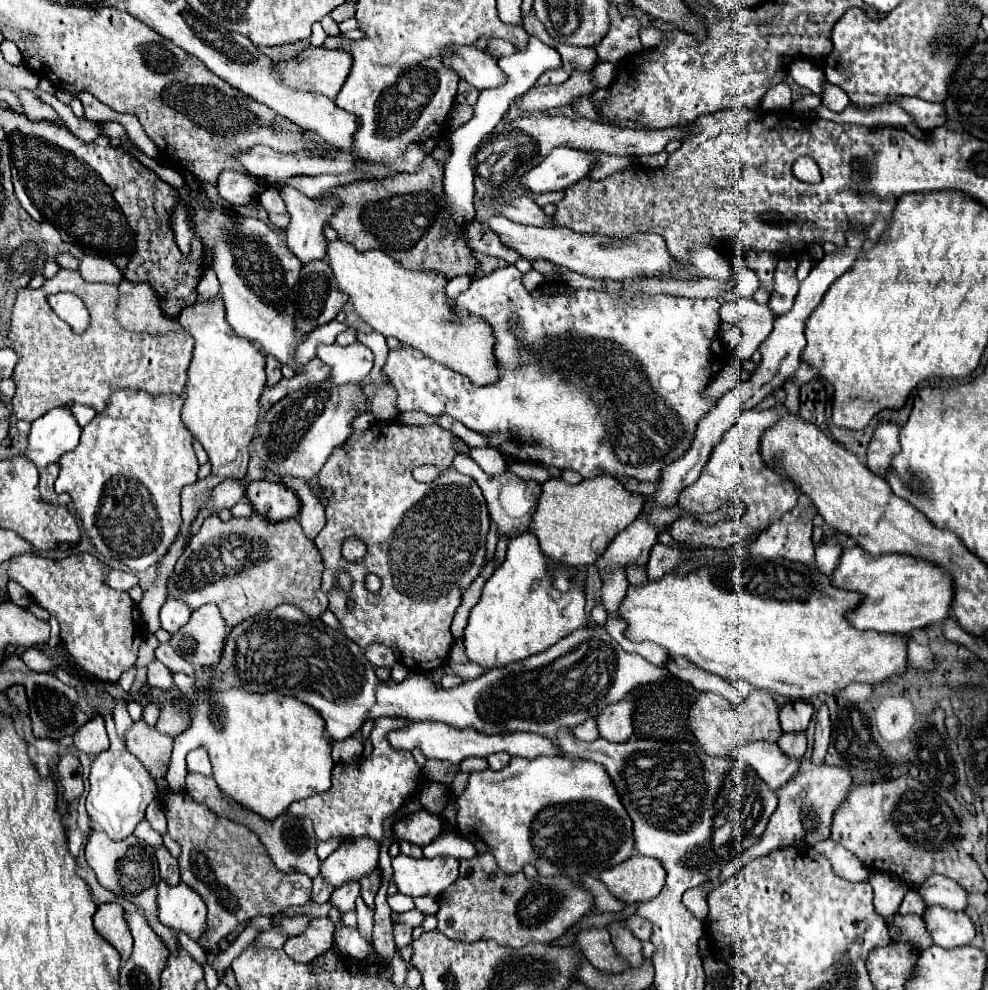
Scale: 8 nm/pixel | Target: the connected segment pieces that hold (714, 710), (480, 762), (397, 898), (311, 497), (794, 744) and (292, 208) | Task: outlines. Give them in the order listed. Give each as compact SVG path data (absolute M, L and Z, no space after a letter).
M752 691L744 707L734 707L716 693L702 693L688 713L688 727L694 733L696 741L702 745L702 749L708 755L716 755L716 757L730 755L738 747L754 739L776 741L782 735L782 729L778 723L778 703L766 691Z
M468 757L460 763L460 769L466 771L466 773L474 773L474 771L480 771L480 769L486 769L488 767L488 761L484 757Z
M396 891L394 895L390 895L390 897L388 897L388 905L390 905L390 909L392 909L392 911L396 911L396 913L404 913L404 911L414 909L412 899L410 899L408 895L402 895L400 891Z
M286 475L284 483L298 493L298 497L302 501L302 509L300 509L300 515L298 515L300 525L302 525L302 529L304 529L308 538L314 540L326 523L322 499L316 495L316 491L304 479Z
M800 731L800 733L784 733L778 739L778 745L782 747L782 751L786 751L786 755L790 755L790 757L802 757L806 753L806 745L808 745L806 731Z
M284 185L280 189L280 195L282 195L284 203L286 203L288 213L292 215L292 221L290 221L288 229L286 229L286 245L288 245L288 249L294 255L298 255L298 259L302 259L302 263L310 263L314 259L324 259L326 257L326 247L328 247L328 239L324 235L324 225L336 213L340 201L336 197L312 199L312 197L302 195L300 191L296 191L290 185Z

